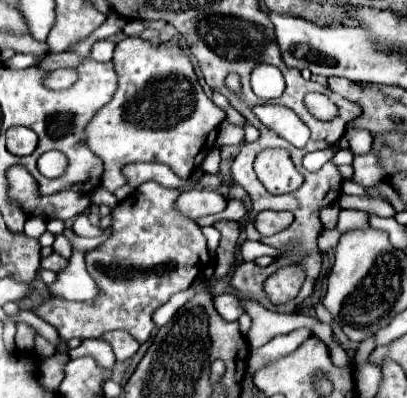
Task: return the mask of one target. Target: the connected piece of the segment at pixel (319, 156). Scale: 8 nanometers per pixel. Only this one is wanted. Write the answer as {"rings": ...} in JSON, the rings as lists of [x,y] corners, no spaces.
{"rings":[[[326,148],[326,150],[318,150],[318,152],[308,152],[302,160],[304,168],[308,172],[318,172],[330,158],[334,156],[334,150],[332,148]]]}

